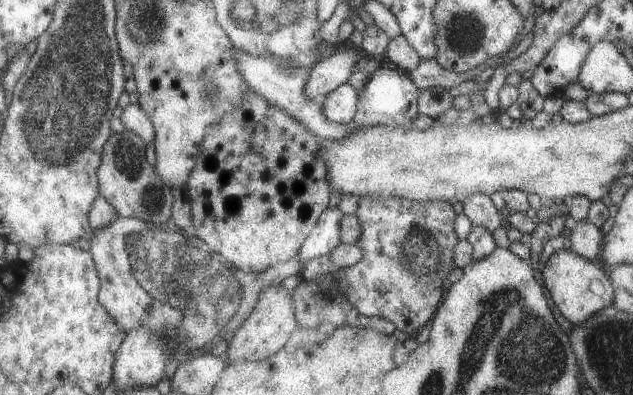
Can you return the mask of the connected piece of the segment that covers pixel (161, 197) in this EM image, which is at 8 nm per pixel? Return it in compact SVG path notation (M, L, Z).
M129 130L114 133L105 145L102 165L98 170L100 196L113 206L121 217L133 217L151 224L165 224L174 213L174 194L147 158L147 143Z

